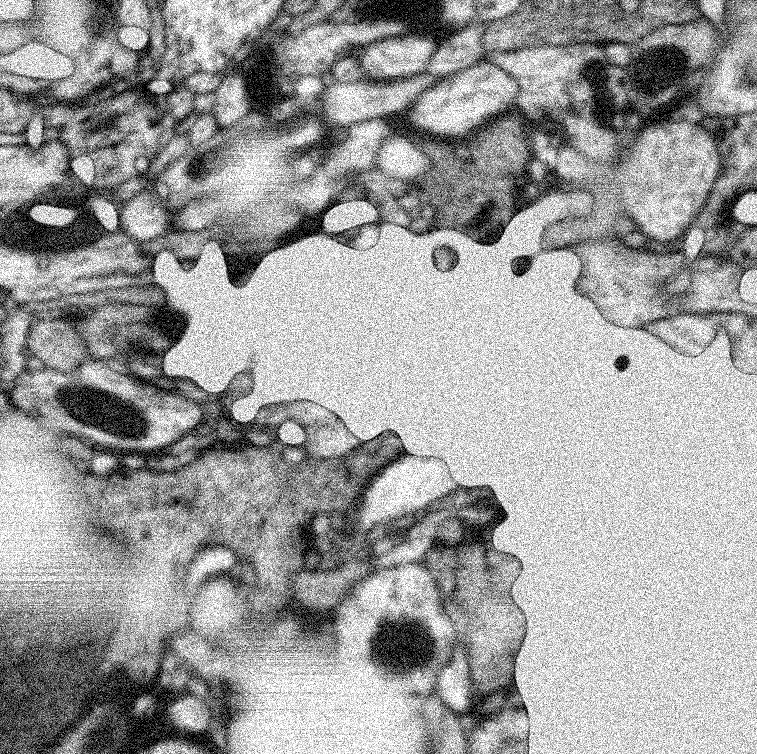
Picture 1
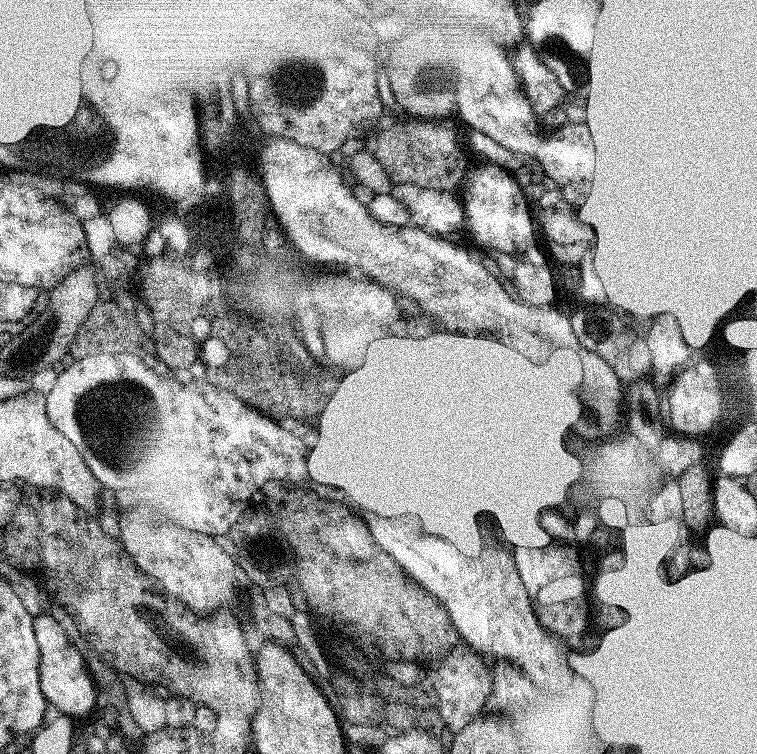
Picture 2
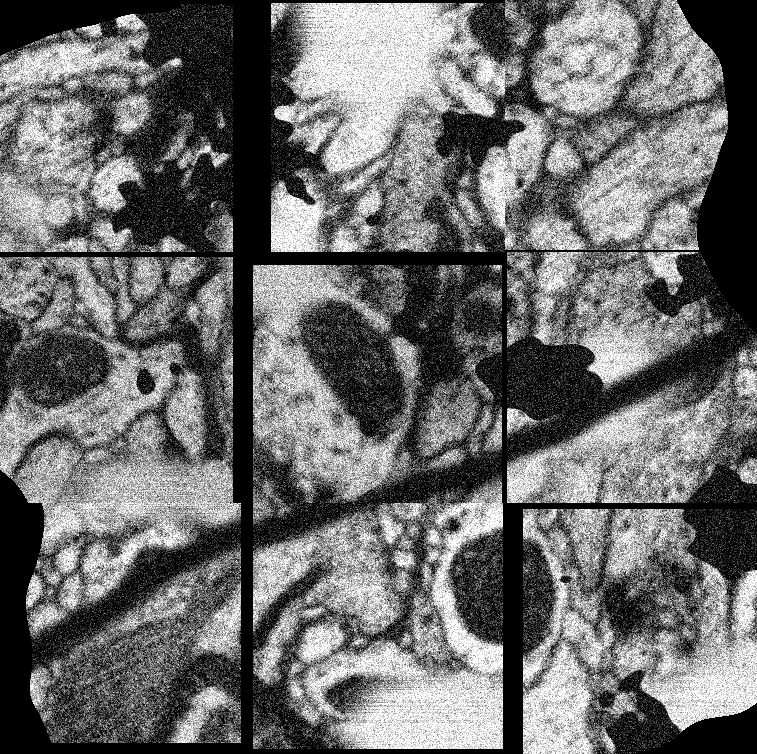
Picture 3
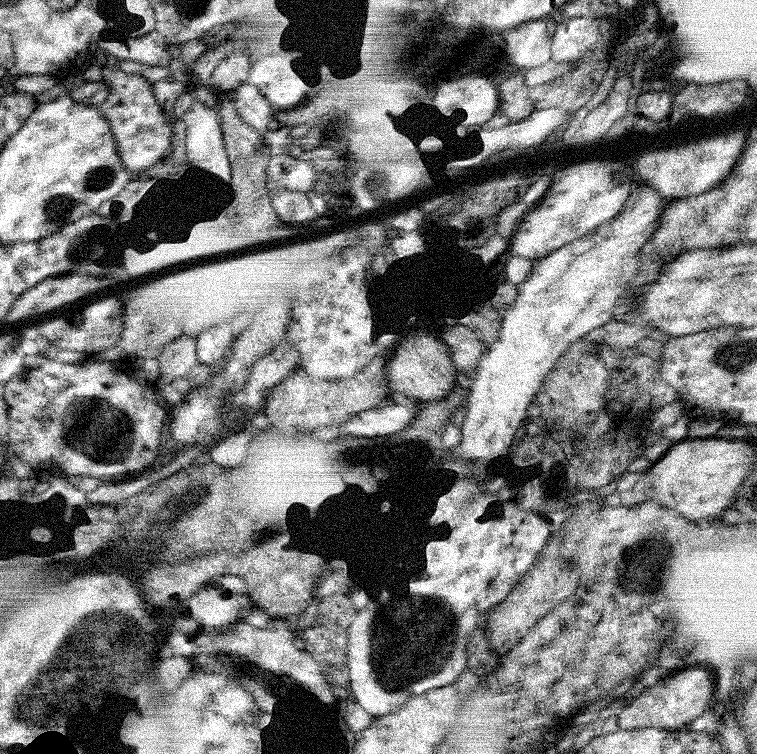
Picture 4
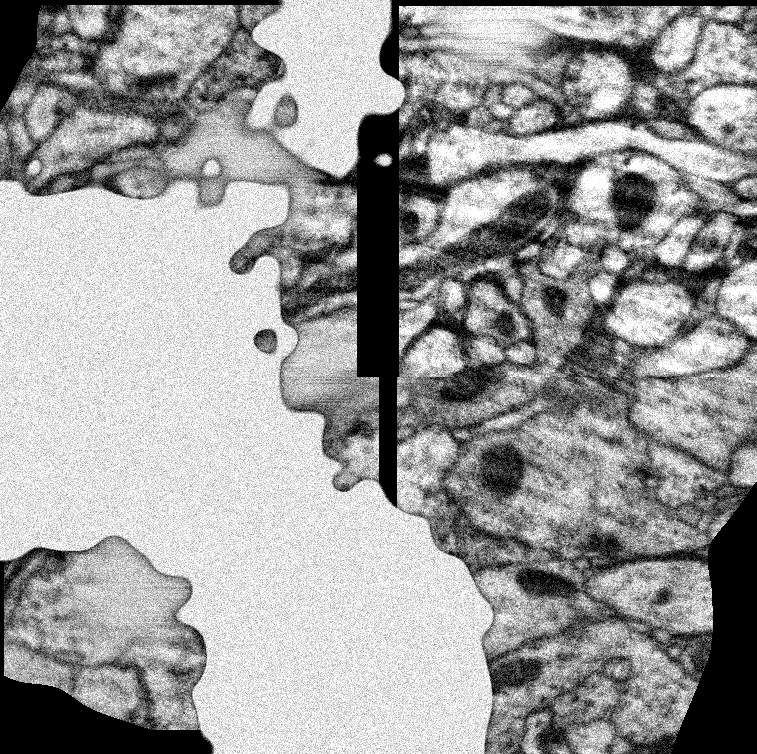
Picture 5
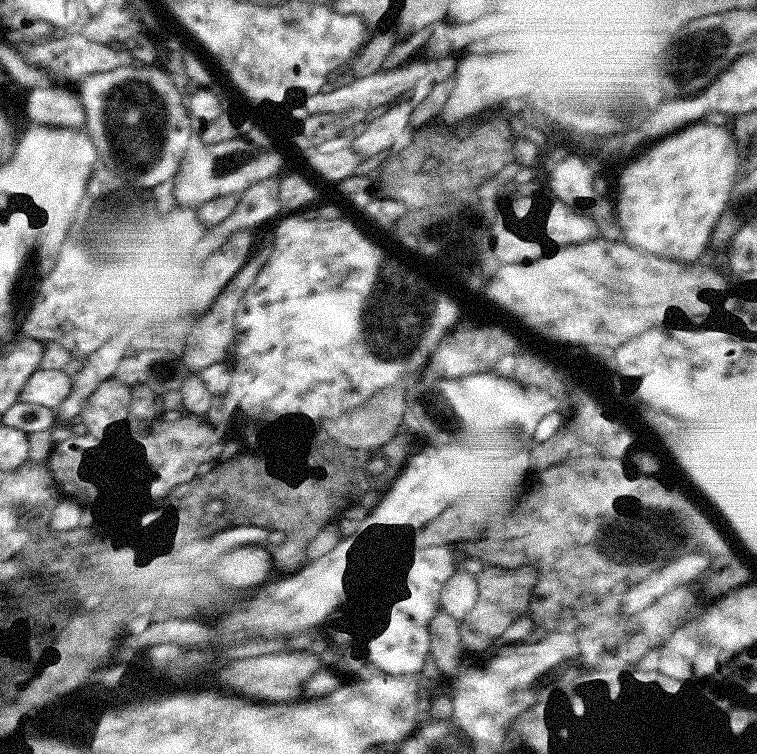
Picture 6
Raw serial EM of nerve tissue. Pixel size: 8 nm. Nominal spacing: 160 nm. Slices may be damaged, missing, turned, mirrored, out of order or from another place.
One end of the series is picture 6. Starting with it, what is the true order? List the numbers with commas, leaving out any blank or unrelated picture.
6, 1, 3, 4, 2, 5

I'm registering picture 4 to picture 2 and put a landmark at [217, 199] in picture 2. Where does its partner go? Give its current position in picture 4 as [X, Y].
[194, 516]

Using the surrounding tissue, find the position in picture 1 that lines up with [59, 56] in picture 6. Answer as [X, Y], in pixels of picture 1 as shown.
[49, 104]

